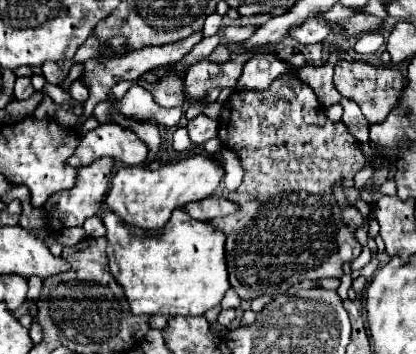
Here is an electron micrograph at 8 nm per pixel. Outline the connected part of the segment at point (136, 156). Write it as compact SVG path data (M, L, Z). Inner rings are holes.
M101 123L97 129L81 137L81 143L67 163L77 169L99 157L111 157L125 165L143 165L147 159L147 145L127 127L117 123Z

